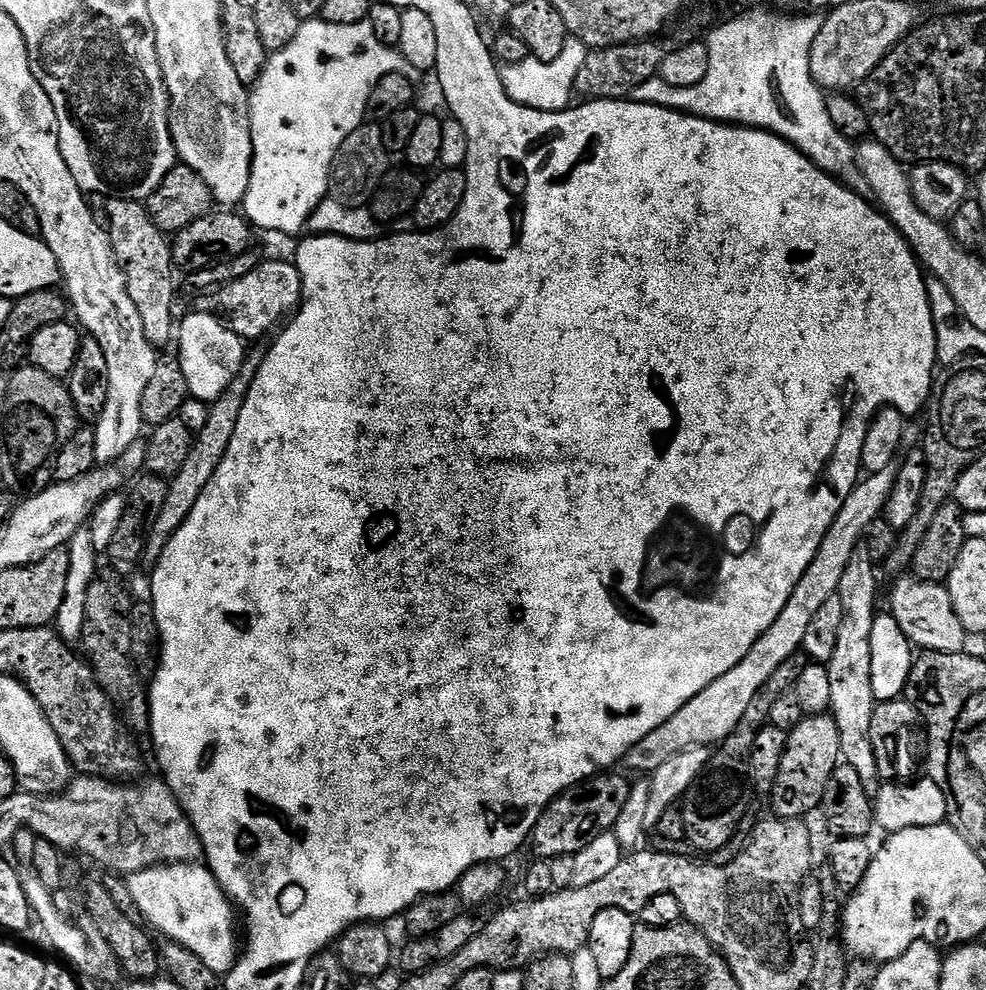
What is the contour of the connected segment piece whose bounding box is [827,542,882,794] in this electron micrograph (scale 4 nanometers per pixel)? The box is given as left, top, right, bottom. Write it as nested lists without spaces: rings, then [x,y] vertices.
[[[863,542],[850,554],[850,562],[842,573],[842,582],[836,595],[842,602],[842,627],[838,630],[838,646],[834,650],[834,658],[827,664],[830,674],[830,714],[836,719],[840,735],[840,754],[843,763],[854,766],[858,778],[862,778],[862,786],[866,786],[869,794],[881,787],[882,781],[874,762],[872,740],[869,738],[870,722],[876,709],[877,701],[870,686],[870,666],[868,660],[868,637],[872,631],[872,623],[878,615],[876,608],[876,572],[878,566],[870,562],[870,553]]]

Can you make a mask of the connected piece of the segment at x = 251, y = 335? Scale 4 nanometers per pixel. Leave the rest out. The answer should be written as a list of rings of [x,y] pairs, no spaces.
[[[265,259],[257,268],[250,270],[250,274],[229,284],[219,285],[211,295],[197,295],[200,297],[195,307],[202,312],[211,312],[226,327],[234,330],[234,334],[238,334],[241,340],[251,342],[266,335],[284,315],[287,317],[295,313],[302,303],[303,295],[300,271],[296,269],[295,263]]]

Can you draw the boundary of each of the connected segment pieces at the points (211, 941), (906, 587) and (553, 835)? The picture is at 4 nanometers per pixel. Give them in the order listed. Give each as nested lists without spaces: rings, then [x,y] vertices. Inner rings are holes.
[[[200,862],[162,864],[127,873],[126,879],[134,906],[138,906],[145,921],[148,919],[149,929],[157,928],[163,939],[178,942],[190,950],[190,954],[196,954],[210,970],[218,974],[231,972],[238,959],[238,916],[210,869]]]
[[[904,574],[892,588],[888,604],[892,619],[902,626],[902,634],[911,640],[917,649],[925,652],[962,652],[965,651],[966,633],[962,622],[954,614],[954,604],[943,583],[934,584],[929,580],[918,580],[915,575]]]
[[[601,774],[590,780],[583,780],[581,784],[568,788],[544,807],[530,837],[530,848],[544,862],[557,860],[560,856],[577,856],[583,848],[590,846],[590,842],[594,842],[594,838],[604,832],[613,831],[630,796],[632,784],[624,776],[612,775],[616,774]]]

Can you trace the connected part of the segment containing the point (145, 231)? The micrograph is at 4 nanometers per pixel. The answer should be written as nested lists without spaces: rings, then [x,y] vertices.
[[[92,194],[88,196],[88,204],[98,226],[108,232],[110,246],[126,278],[126,294],[130,294],[130,302],[134,302],[134,307],[138,309],[138,318],[142,318],[142,334],[146,334],[146,342],[150,342],[157,350],[164,350],[171,340],[173,343],[178,332],[178,315],[172,309],[176,304],[176,284],[172,281],[174,265],[169,237],[162,230],[158,230],[158,226],[154,226],[147,207],[141,201],[130,200],[123,194]]]

